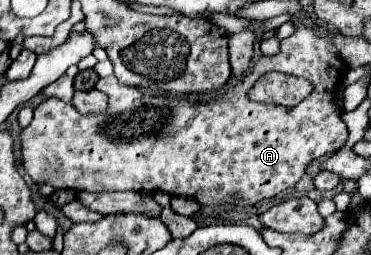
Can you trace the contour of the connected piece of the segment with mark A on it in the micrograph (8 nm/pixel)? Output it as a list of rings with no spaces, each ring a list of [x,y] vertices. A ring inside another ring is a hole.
[[[292,18],[292,22],[298,26],[296,34],[292,34],[290,38],[284,38],[282,44],[280,44],[280,52],[276,56],[260,56],[260,60],[252,66],[252,70],[232,88],[228,90],[226,94],[220,96],[220,100],[210,100],[206,104],[198,104],[198,102],[190,102],[186,98],[174,98],[174,96],[150,96],[150,94],[142,94],[138,88],[134,86],[126,86],[126,84],[120,84],[116,80],[116,76],[106,76],[106,78],[100,78],[96,82],[96,88],[102,90],[106,96],[108,96],[108,108],[104,112],[96,112],[96,114],[80,114],[76,112],[76,108],[72,108],[68,102],[60,102],[58,98],[46,98],[42,100],[36,108],[34,108],[34,120],[30,122],[28,128],[24,128],[20,132],[20,142],[22,142],[22,166],[26,170],[26,174],[34,180],[34,182],[50,182],[56,178],[56,174],[60,176],[62,184],[60,186],[66,186],[66,188],[74,188],[74,190],[88,190],[88,192],[112,192],[112,190],[132,190],[132,192],[166,192],[170,196],[188,196],[188,198],[194,198],[202,208],[204,206],[222,206],[226,202],[230,204],[236,204],[236,206],[254,206],[256,202],[260,202],[262,198],[272,198],[276,194],[280,194],[282,190],[286,188],[292,188],[304,174],[306,166],[324,156],[324,154],[332,154],[332,152],[338,152],[346,138],[348,138],[348,128],[346,124],[342,122],[342,118],[336,114],[334,110],[334,100],[336,100],[336,84],[342,84],[342,76],[346,76],[346,62],[340,58],[340,52],[334,48],[334,44],[326,38],[320,38],[316,36],[312,30],[308,30],[304,24],[300,24],[298,18]],[[270,70],[278,70],[278,72],[286,72],[286,74],[292,74],[292,76],[302,76],[306,80],[310,80],[314,84],[314,92],[308,100],[300,102],[296,108],[280,108],[280,106],[274,106],[274,104],[258,104],[258,102],[250,102],[248,100],[248,90],[252,88],[252,84],[266,72]]]

